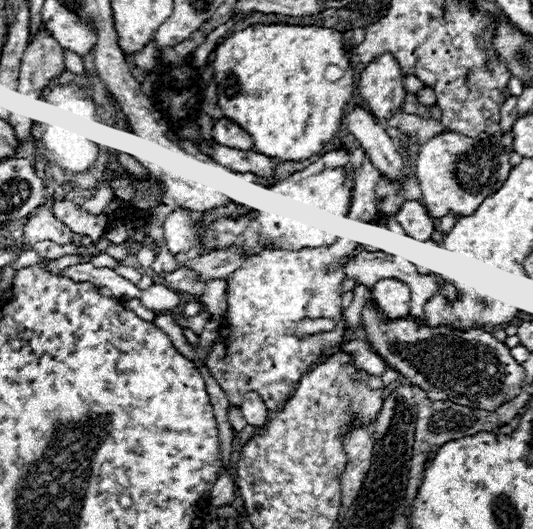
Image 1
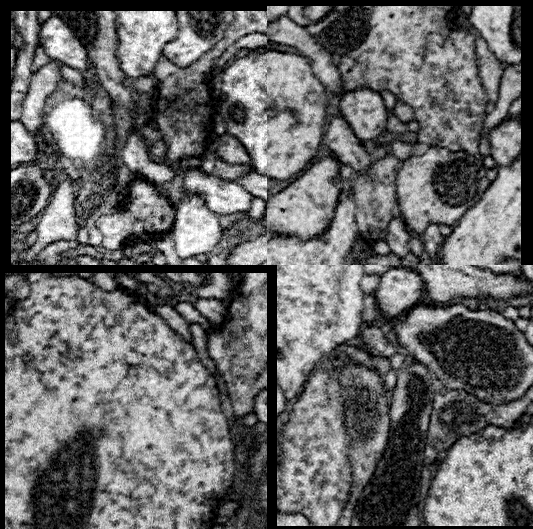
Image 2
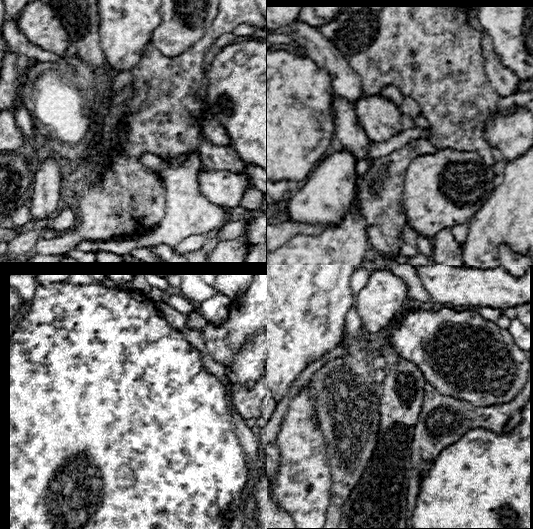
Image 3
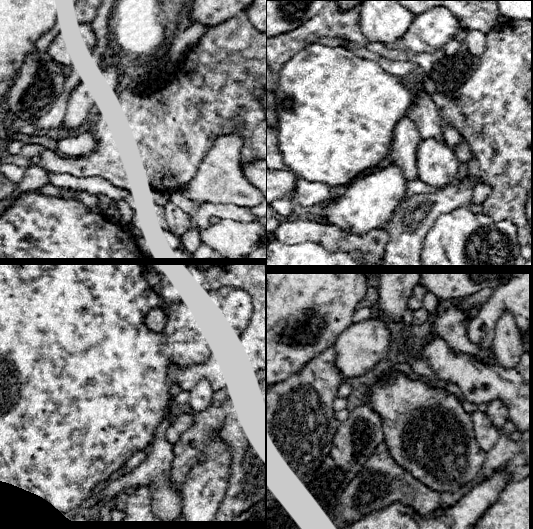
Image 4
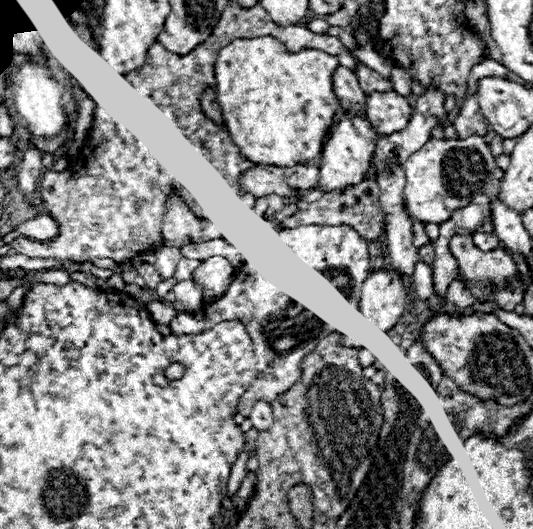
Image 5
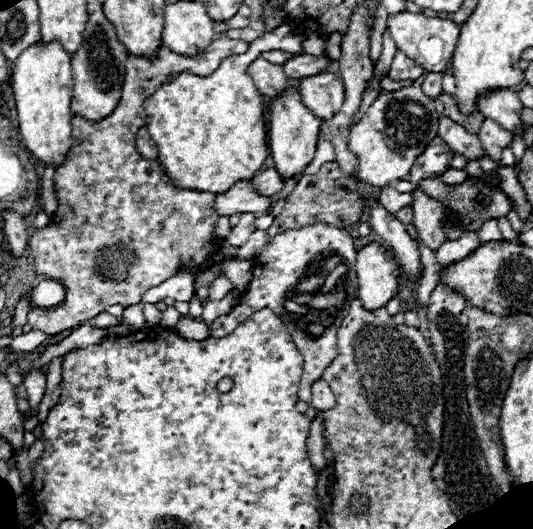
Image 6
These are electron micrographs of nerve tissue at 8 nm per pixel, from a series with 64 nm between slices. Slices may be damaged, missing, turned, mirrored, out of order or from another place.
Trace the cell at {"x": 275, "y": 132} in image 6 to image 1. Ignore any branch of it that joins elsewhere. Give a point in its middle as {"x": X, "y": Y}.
{"x": 318, "y": 200}

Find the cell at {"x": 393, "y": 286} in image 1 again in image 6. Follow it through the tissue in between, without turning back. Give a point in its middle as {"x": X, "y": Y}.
{"x": 378, "y": 271}

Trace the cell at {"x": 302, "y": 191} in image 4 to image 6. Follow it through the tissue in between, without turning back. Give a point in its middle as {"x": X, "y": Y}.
{"x": 268, "y": 182}

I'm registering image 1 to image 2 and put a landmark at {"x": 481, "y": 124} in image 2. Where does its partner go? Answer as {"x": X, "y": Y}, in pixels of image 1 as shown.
{"x": 499, "y": 104}

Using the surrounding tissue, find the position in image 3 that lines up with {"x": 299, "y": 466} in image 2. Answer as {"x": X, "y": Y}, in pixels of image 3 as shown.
{"x": 286, "y": 468}

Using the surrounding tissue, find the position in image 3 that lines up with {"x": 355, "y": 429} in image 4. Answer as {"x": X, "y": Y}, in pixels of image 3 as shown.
{"x": 399, "y": 382}

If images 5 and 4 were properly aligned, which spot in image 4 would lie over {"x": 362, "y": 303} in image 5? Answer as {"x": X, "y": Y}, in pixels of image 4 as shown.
{"x": 335, "y": 343}

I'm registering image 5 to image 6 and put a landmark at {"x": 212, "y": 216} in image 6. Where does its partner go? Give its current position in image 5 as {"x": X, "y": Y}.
{"x": 245, "y": 189}

